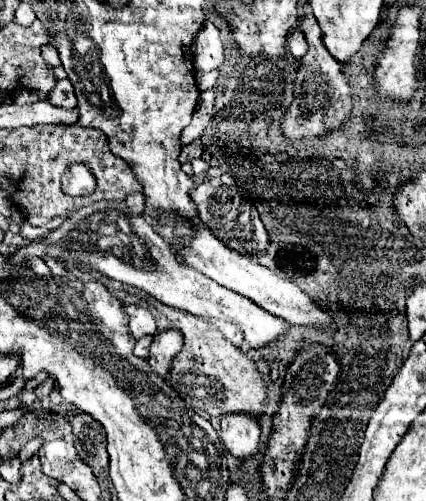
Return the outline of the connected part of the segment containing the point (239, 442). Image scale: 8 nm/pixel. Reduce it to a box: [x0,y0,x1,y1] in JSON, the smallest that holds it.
[221,416,261,460]

